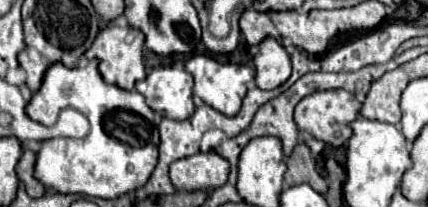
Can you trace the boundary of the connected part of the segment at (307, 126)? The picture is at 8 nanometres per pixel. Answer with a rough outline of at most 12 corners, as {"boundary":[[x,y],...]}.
{"boundary":[[343,89],[317,91],[295,107],[299,131],[341,147],[361,103]]}

